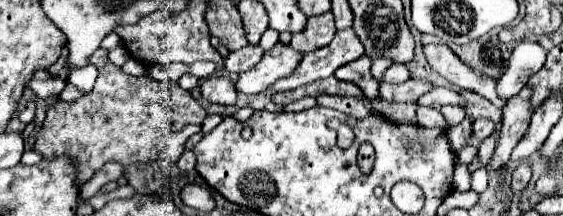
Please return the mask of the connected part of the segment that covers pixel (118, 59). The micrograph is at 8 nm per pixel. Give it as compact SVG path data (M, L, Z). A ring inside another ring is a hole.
M119 45L117 48L110 50L108 53L109 60L116 66L122 66L129 57L127 49L123 45Z

